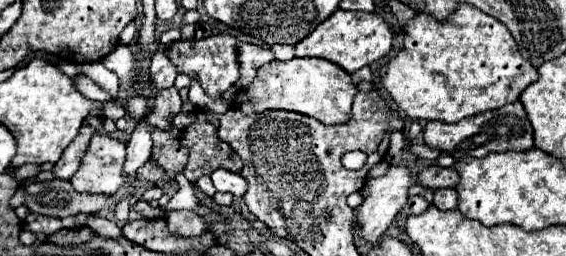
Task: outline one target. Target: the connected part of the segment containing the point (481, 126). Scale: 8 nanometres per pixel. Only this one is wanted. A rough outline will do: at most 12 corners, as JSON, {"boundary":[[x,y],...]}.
{"boundary":[[519,101],[459,123],[429,121],[425,143],[483,157],[533,149]]}

